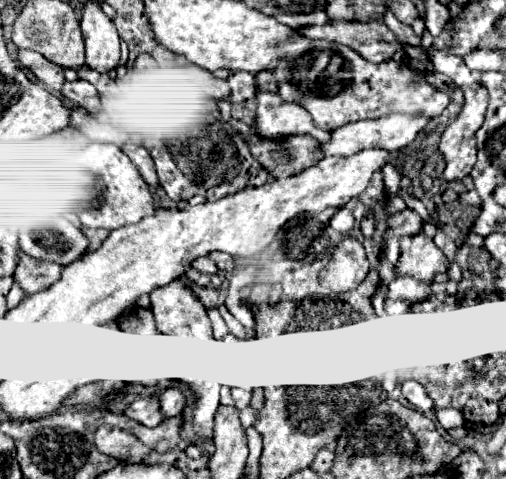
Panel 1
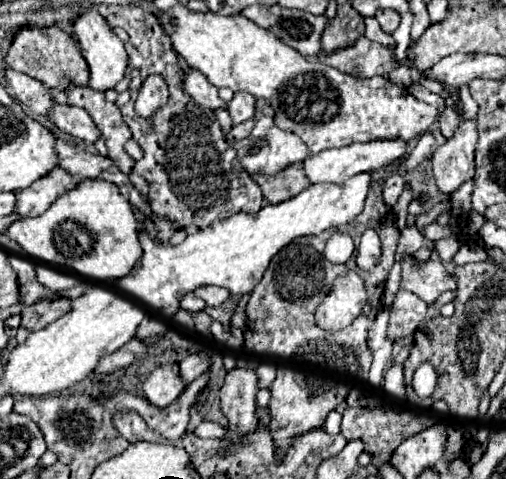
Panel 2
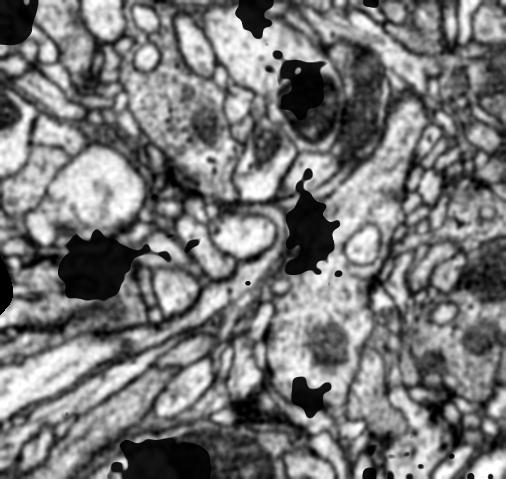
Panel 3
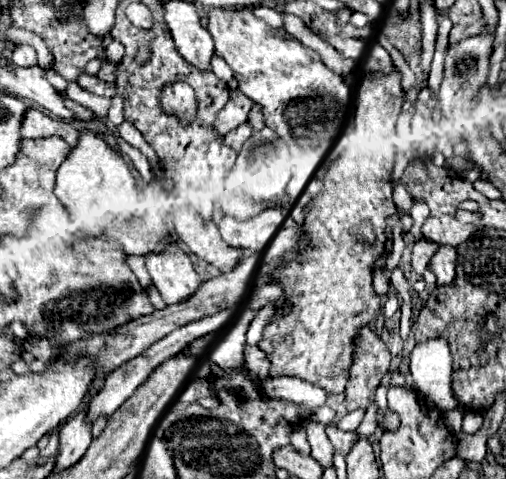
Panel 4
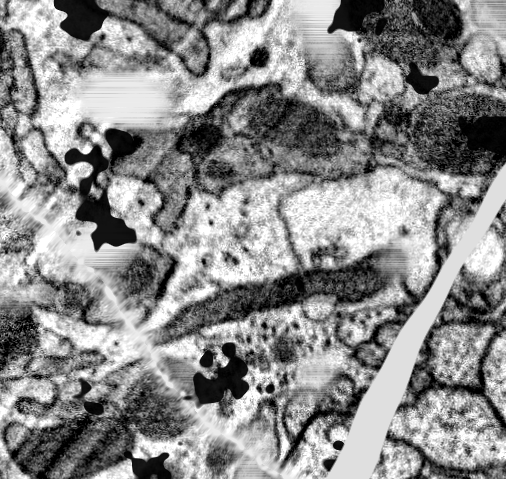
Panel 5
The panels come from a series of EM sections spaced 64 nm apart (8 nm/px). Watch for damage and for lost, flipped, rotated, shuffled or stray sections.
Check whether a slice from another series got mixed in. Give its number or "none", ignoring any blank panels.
5

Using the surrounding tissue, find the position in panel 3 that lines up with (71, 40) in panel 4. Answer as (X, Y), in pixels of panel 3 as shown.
(76, 34)

